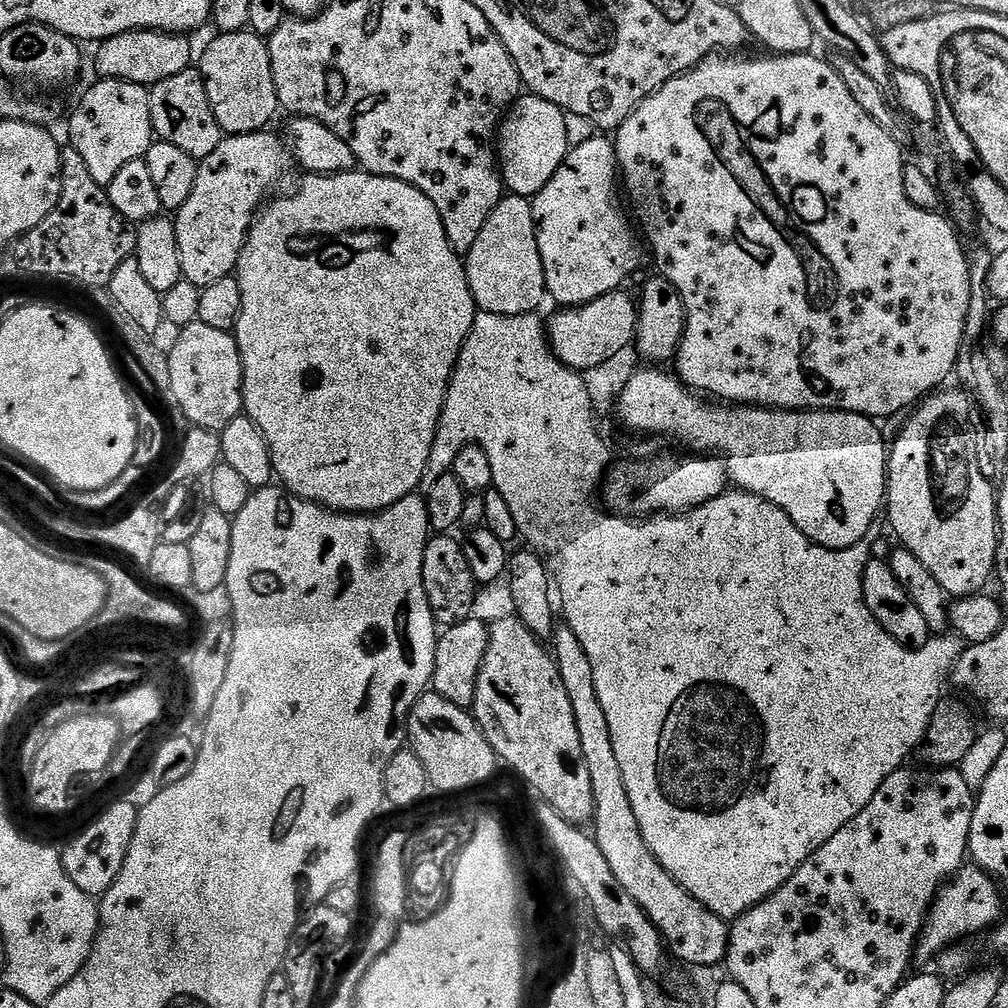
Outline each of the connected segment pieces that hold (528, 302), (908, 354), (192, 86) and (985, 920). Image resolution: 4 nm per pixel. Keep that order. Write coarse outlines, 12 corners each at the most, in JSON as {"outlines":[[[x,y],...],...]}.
{"outlines":[[[529,197],[494,206],[466,253],[480,312],[546,300]],[[713,54],[615,129],[736,406],[949,383],[969,257],[816,54]],[[195,67],[151,85],[152,131],[198,162],[222,133]],[[975,866],[936,893],[919,955],[941,952],[999,918],[1001,889]]]}

